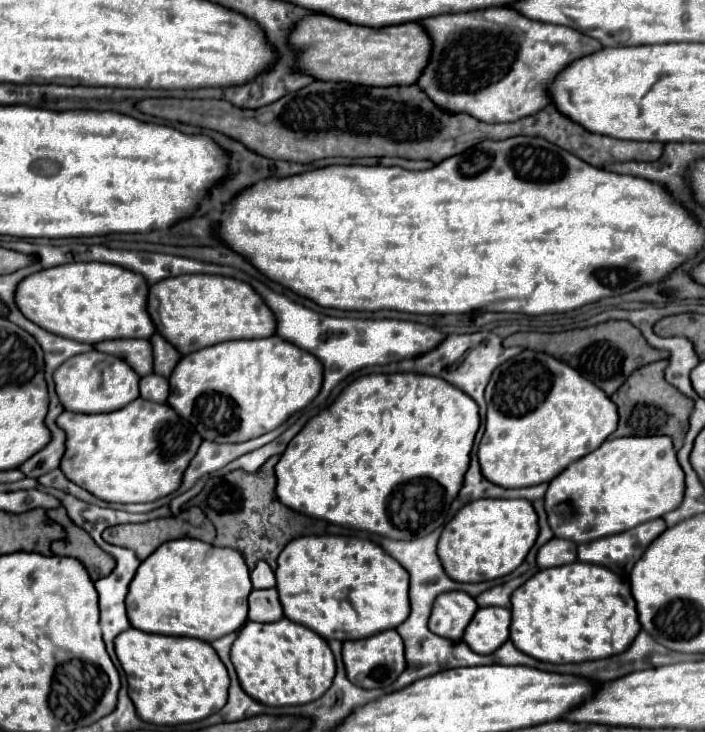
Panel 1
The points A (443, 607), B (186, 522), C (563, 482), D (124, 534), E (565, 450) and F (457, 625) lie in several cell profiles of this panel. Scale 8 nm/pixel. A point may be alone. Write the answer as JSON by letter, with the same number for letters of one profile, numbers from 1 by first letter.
{"A":1,"B":2,"C":3,"D":2,"E":4,"F":1}

